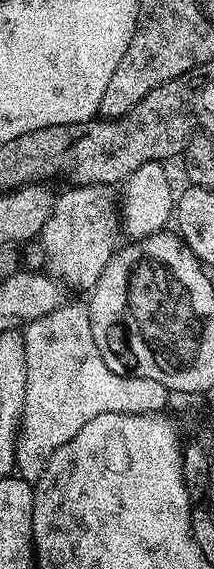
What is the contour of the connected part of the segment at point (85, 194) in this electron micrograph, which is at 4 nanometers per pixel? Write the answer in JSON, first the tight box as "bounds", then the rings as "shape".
{"bounds":[39,184,120,290],"shape":[[[89,184],[69,187],[65,193],[56,196],[53,209],[39,234],[48,274],[68,286],[92,290],[108,270],[120,233],[119,201],[112,186]]]}

